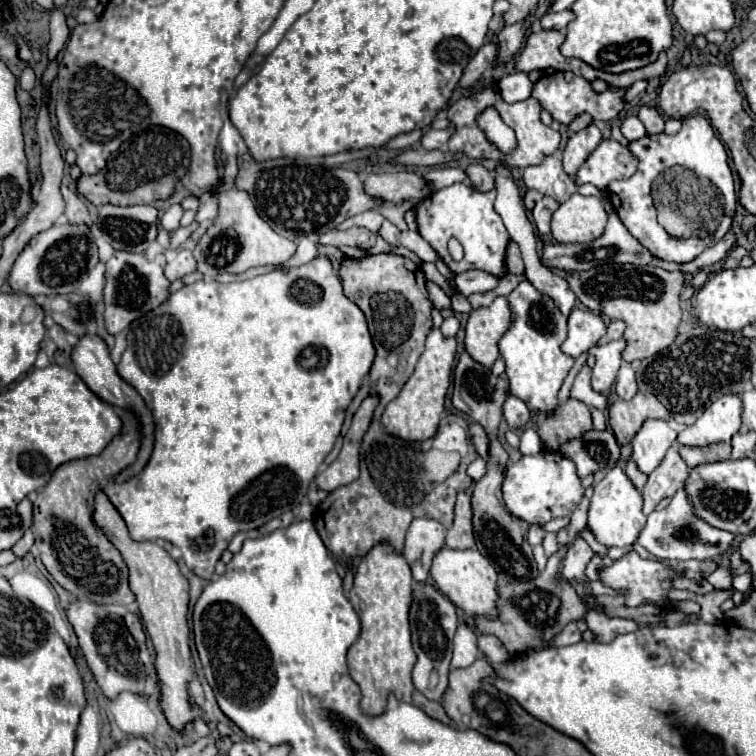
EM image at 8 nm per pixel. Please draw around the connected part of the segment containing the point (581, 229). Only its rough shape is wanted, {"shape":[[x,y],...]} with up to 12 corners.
{"shape":[[574,193],[552,215],[558,243],[588,243],[608,215],[598,197]]}

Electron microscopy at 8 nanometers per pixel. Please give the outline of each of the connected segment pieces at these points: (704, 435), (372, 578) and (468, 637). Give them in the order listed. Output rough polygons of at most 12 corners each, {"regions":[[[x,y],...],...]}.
{"regions":[[[738,395],[714,401],[676,443],[730,443],[740,429]],[[388,545],[348,593],[362,633],[348,651],[368,717],[412,697],[412,571]],[[464,623],[454,637],[452,667],[468,667],[478,657],[478,637]]]}

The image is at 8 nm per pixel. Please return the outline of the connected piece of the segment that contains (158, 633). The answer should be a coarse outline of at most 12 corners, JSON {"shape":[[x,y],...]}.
{"shape":[[100,489],[94,523],[122,553],[156,647],[162,709],[190,705],[188,579],[154,541],[132,541]]}

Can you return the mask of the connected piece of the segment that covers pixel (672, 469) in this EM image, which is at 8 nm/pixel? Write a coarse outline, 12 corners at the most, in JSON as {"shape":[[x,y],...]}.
{"shape":[[672,445],[642,489],[644,513],[672,497],[688,465]]}

